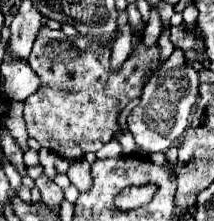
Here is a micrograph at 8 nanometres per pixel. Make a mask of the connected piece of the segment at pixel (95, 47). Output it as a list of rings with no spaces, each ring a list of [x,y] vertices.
[[[42,26],[28,58],[30,68],[42,80],[42,90],[24,102],[28,134],[36,138],[40,146],[66,160],[78,160],[88,152],[98,152],[120,130],[118,114],[130,100],[140,96],[146,70],[158,66],[158,52],[158,44],[146,48],[140,42],[128,60],[116,72],[110,72],[110,46],[94,44],[80,34],[68,40],[62,30]]]

